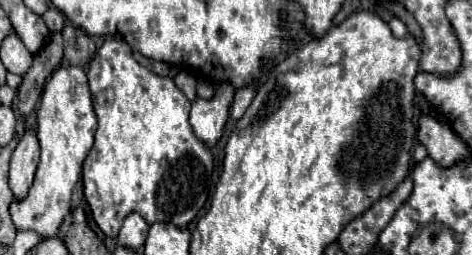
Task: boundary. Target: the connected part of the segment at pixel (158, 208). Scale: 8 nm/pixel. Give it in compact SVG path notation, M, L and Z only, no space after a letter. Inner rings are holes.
M122 39L104 41L90 61L88 83L98 127L94 133L94 145L84 161L84 195L98 227L108 237L116 237L122 221L130 213L140 213L148 225L170 221L178 227L186 227L198 215L210 195L210 179L214 169L210 149L198 141L190 127L188 97L174 85L170 77L160 77L142 67L132 57L128 43Z

